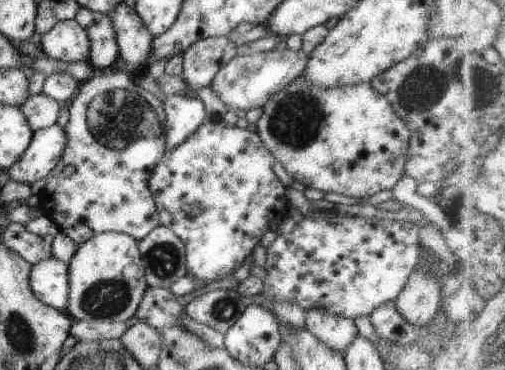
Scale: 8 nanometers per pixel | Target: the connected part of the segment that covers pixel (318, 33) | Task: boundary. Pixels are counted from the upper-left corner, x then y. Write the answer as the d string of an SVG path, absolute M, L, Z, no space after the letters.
M324 24L310 27L304 31L302 48L297 51L287 48L282 50L273 48L266 52L235 55L215 73L209 88L219 97L227 111L234 112L236 109L241 109L246 112L252 107L261 108L269 97L303 73L309 51L321 43L327 32L328 29Z

